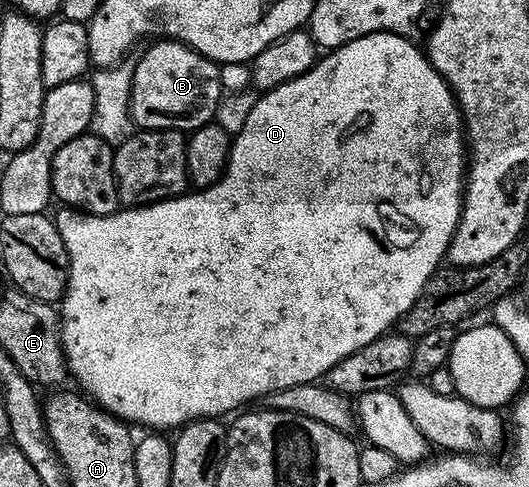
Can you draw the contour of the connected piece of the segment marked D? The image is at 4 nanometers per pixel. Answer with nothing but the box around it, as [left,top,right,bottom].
[53,31,468,429]

